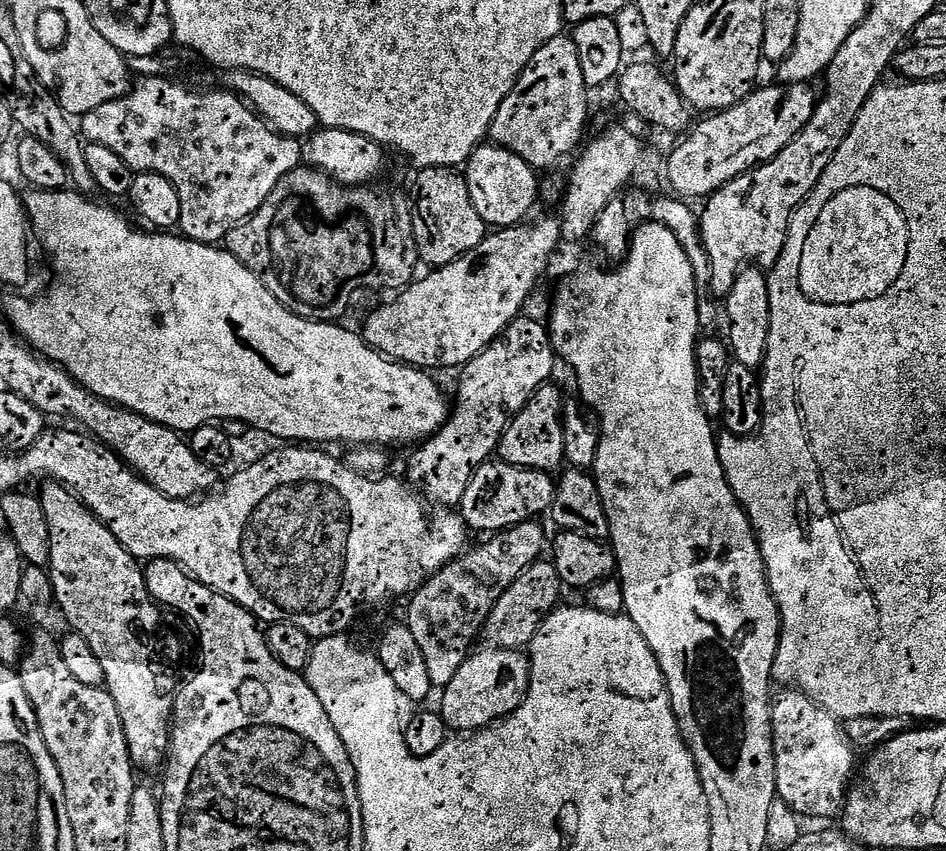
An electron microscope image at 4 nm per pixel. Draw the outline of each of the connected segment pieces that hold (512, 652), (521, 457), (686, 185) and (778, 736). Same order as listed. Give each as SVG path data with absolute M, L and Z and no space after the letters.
M481 647L481 652L473 651L458 666L458 674L439 693L438 713L447 727L456 734L471 734L481 728L503 721L526 698L530 670L528 658L523 651L515 648Z
M552 382L542 385L528 399L524 409L513 416L506 426L498 449L499 459L503 463L519 468L532 468L535 472L549 474L555 473L565 463L562 409L566 403L566 397L554 385L555 383Z
M773 82L769 88L757 87L748 96L742 98L741 101L730 108L725 108L722 111L717 111L707 115L706 120L702 121L696 128L695 126L682 138L684 139L672 152L670 158L666 160L666 180L670 182L671 186L676 190L674 191L679 197L693 200L692 198L706 198L718 191L721 187L726 185L733 179L743 176L747 172L751 172L753 168L757 168L762 164L770 162L779 152L786 146L790 145L791 140L810 122L811 115L814 114L816 103L818 101L818 92L812 89L811 83L801 84L785 84L781 82Z
M784 690L780 697L771 701L772 706L772 753L774 754L774 774L776 775L776 795L779 800L784 802L786 806L792 808L796 815L800 818L805 816L832 816L841 811L844 803L846 791L850 786L850 781L854 776L854 768L852 772L852 754L854 754L854 748L849 744L847 737L844 735L844 730L841 721L824 708L819 708L809 696L802 694L795 690Z

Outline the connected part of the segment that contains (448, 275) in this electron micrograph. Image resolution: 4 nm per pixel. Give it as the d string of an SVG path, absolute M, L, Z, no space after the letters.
M559 219L540 220L533 228L524 227L528 226L493 231L462 258L429 271L429 276L421 275L397 295L400 296L397 300L374 309L362 329L368 347L381 352L389 360L408 364L411 368L463 369L483 348L498 339L507 324L525 311L524 303L527 302L528 295L535 290L540 275L547 270L548 259L555 254L556 247L561 247Z

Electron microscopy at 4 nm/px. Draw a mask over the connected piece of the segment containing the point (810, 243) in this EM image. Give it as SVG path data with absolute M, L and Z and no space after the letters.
M866 186L842 190L832 196L818 214L818 222L814 222L814 230L810 230L810 238L806 240L802 253L800 292L819 304L831 306L853 304L883 292L896 279L904 260L905 219L900 217L900 211L893 205L889 196Z

